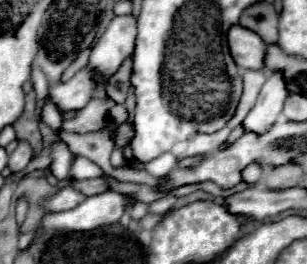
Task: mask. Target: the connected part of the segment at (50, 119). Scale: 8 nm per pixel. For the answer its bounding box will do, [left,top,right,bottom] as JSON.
[42,97,62,131]

